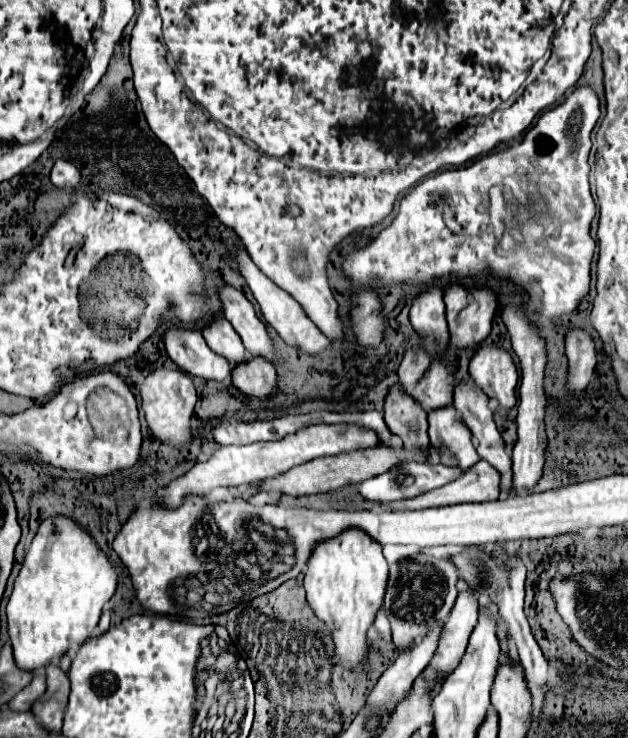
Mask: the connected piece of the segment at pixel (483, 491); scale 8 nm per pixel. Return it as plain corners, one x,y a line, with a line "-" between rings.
480,460
476,462
476,466
468,468
466,474
456,482
430,490
428,494
422,494
422,498
388,502
382,504
382,508
400,510
402,506
408,506
412,510
424,510
424,508
452,506
464,502
490,502
490,500
498,500
498,496
500,496
500,472
494,470
494,466
490,466
488,462

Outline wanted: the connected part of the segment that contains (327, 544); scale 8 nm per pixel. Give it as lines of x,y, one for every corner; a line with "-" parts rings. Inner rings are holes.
348,528
336,538
314,544
308,558
304,588
314,614
330,626
336,656
352,670
368,650
366,632
372,626
382,604
388,582
388,564
382,556
382,546
360,528

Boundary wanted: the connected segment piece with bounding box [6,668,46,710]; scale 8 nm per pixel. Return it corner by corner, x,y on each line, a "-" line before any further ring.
44,668
36,672
34,676
34,682
28,684
26,688
22,688
6,706
10,710
30,710
32,704
46,692
46,672

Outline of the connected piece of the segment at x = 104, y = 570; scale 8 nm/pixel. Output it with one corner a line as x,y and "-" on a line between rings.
70,516
44,518
26,552
6,608
16,664
30,672
48,662
58,664
70,644
82,644
94,634
102,608
114,590
116,570
90,532

